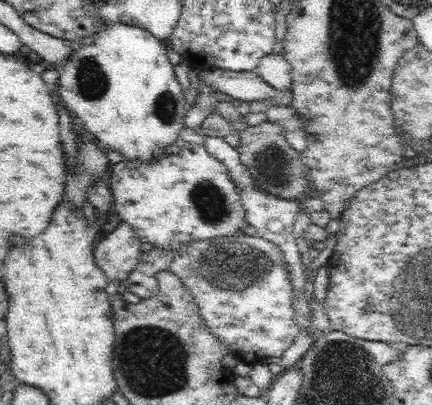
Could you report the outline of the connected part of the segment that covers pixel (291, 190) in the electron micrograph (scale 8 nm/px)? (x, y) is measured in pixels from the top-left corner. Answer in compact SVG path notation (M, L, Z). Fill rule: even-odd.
M265 121L259 126L248 127L238 133L240 144L235 149L246 171L252 175L253 183L266 194L285 198L286 200L301 199L310 193L312 182L307 176L308 169L298 153L286 139L284 126L278 122Z

